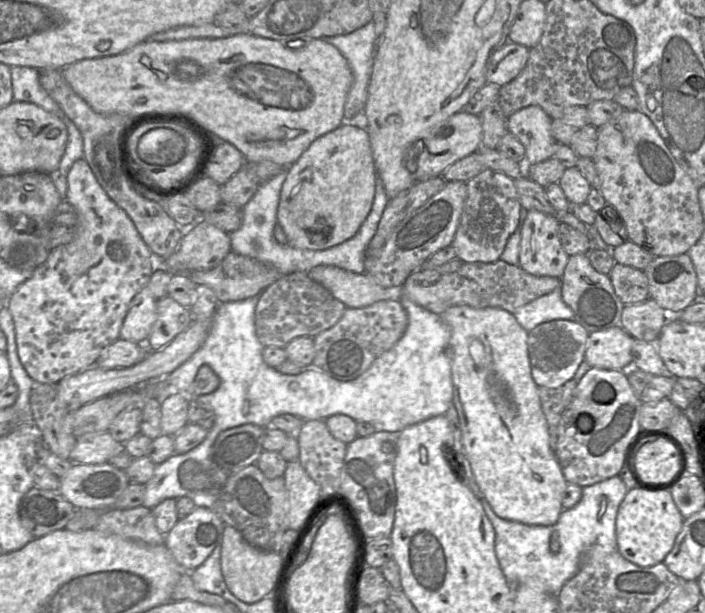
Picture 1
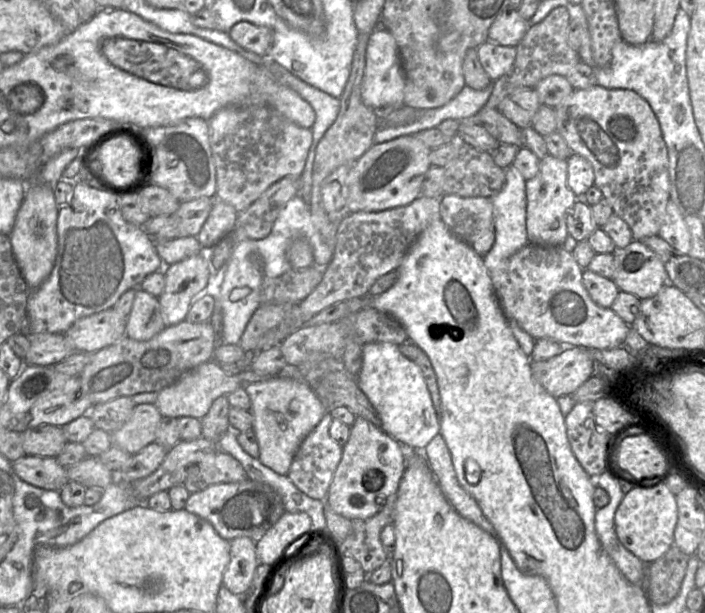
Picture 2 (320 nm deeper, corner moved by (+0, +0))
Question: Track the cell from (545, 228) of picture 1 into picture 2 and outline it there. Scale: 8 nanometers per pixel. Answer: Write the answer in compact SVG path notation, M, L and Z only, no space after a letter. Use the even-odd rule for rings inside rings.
M547 155L540 160L537 174L526 180L526 231L528 243L562 246L567 235L566 215L576 201L576 195L567 185L567 160Z

